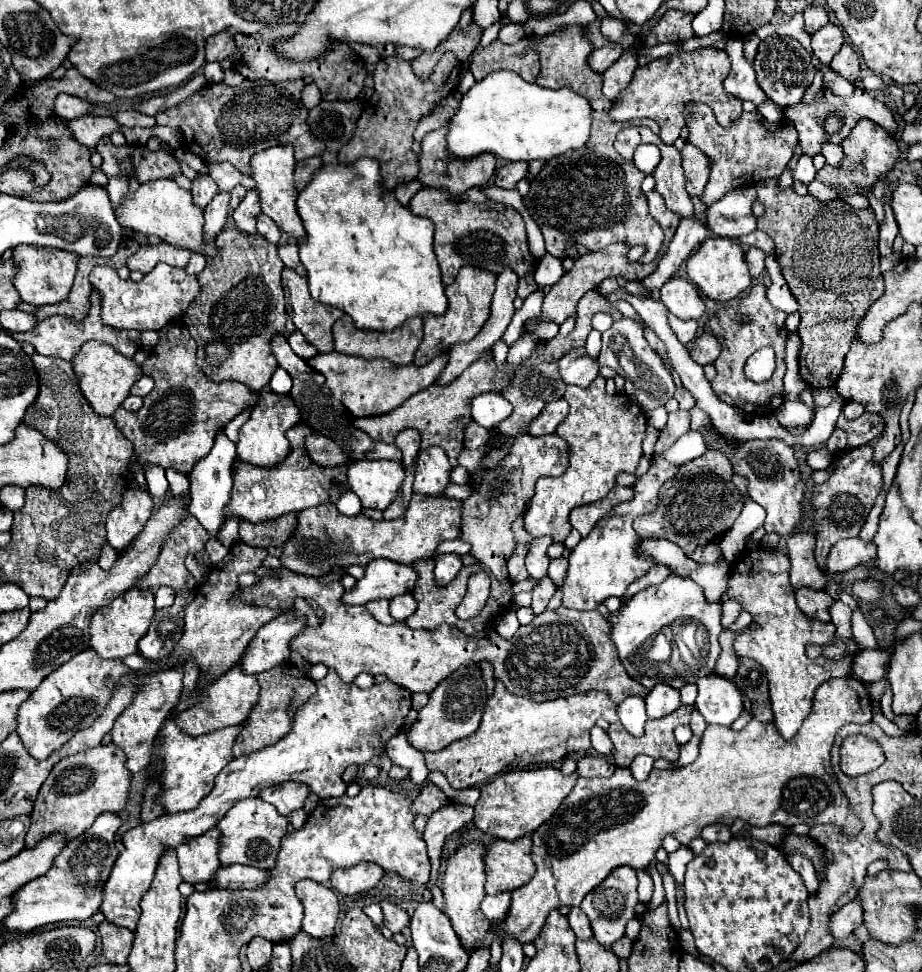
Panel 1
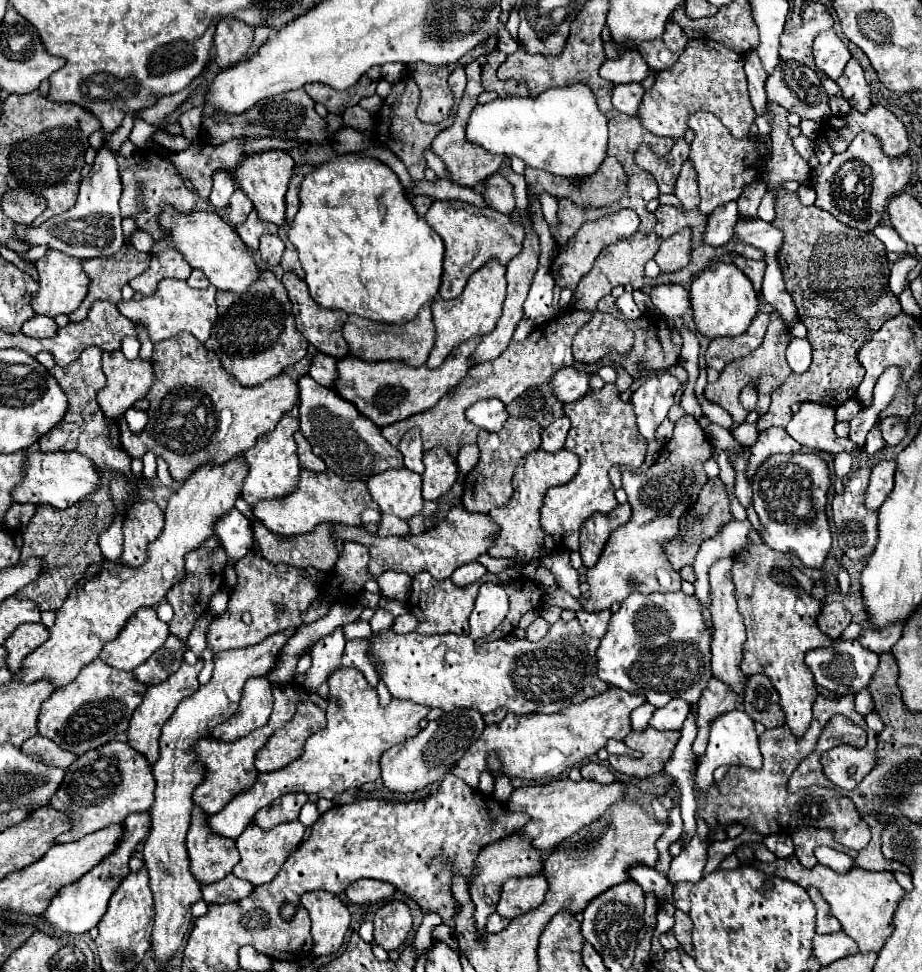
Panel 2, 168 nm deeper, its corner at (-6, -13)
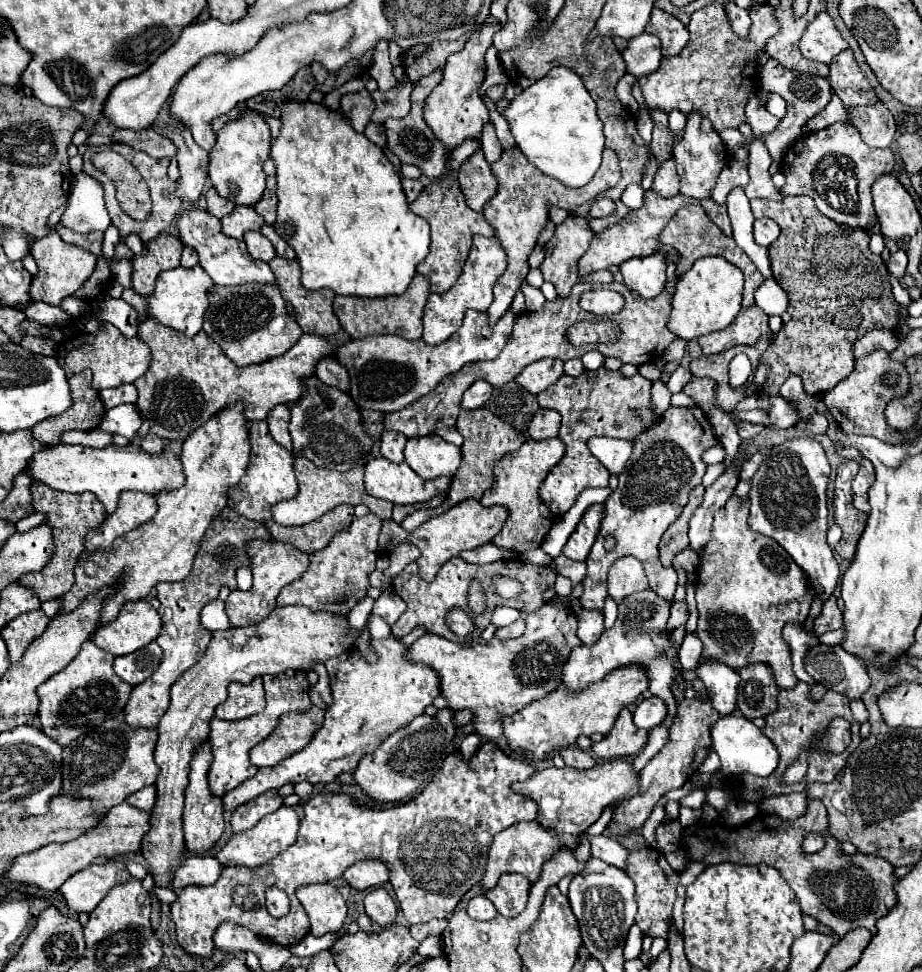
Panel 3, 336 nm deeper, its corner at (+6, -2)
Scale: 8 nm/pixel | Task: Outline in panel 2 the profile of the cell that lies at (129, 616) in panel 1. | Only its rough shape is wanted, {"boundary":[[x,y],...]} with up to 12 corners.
{"boundary":[[153,607],[127,621],[101,659],[133,671],[167,637],[169,625]]}

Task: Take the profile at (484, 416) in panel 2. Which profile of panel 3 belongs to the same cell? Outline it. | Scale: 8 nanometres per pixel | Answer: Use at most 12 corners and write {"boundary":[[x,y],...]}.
{"boundary":[[477,380],[461,400],[461,408],[477,410],[491,398],[491,384]]}

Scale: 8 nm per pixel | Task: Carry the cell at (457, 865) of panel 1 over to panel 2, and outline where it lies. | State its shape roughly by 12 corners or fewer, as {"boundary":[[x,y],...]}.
{"boundary":[[527,835],[487,845],[469,883],[483,931],[509,877],[543,873]]}

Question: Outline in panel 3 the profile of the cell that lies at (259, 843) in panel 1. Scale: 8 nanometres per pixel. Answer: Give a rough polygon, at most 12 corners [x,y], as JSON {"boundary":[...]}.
{"boundary":[[281,806],[237,832],[217,860],[257,868],[295,842],[297,812]]}

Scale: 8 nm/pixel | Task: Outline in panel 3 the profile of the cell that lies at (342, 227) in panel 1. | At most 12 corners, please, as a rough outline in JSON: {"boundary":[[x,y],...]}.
{"boundary":[[287,102],[277,234],[301,284],[401,296],[429,254],[383,150]]}

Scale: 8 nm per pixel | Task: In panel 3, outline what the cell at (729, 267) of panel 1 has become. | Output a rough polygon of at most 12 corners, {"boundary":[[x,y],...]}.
{"boundary":[[721,256],[677,282],[669,330],[683,340],[727,328],[743,272]]}

